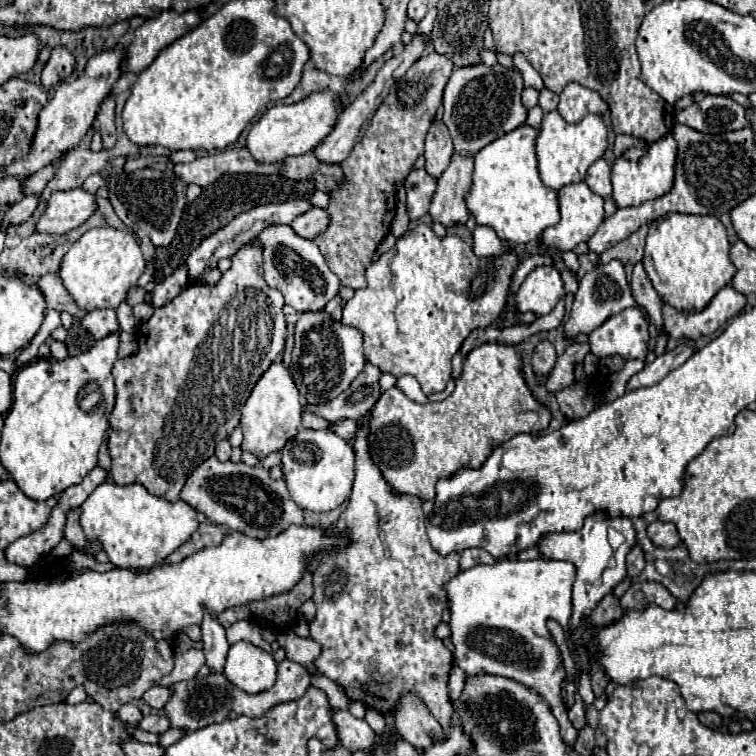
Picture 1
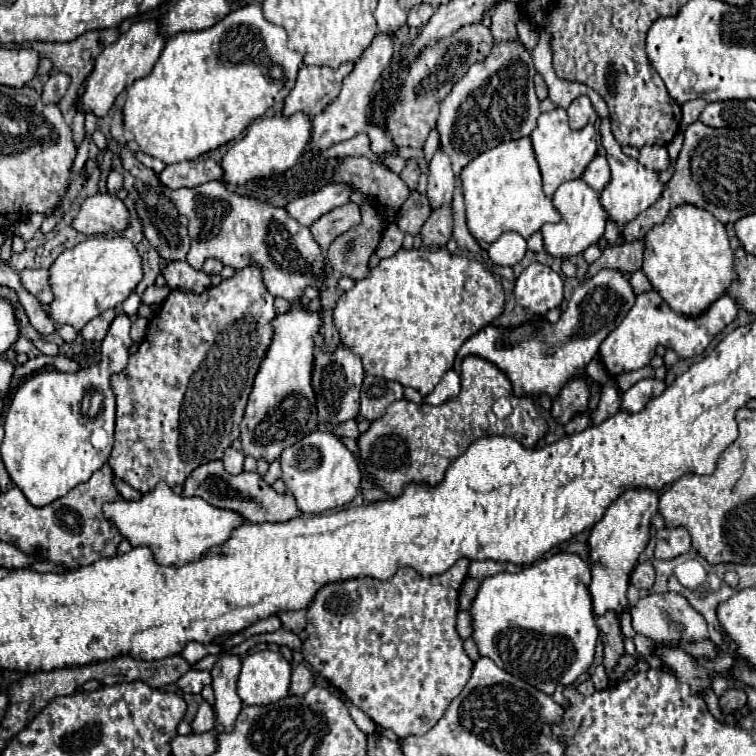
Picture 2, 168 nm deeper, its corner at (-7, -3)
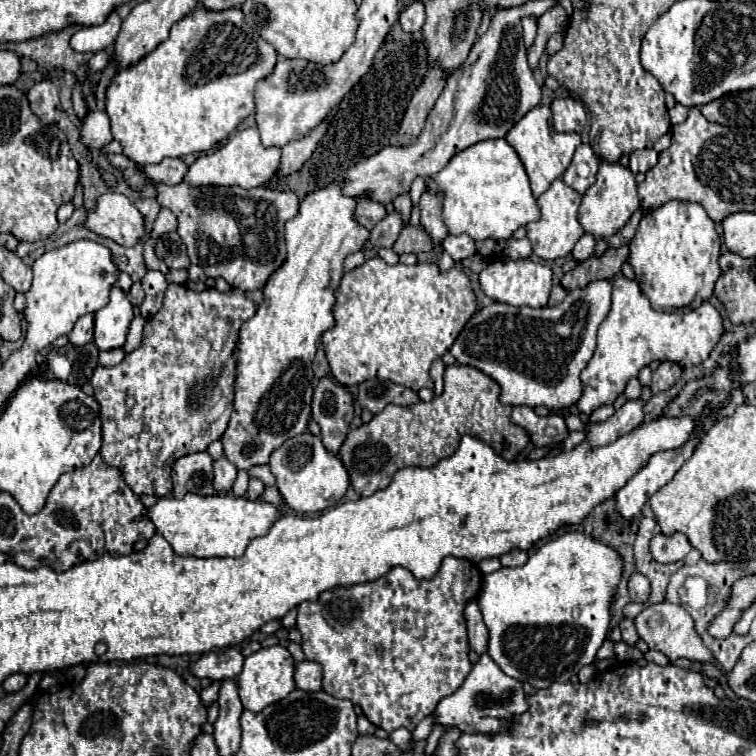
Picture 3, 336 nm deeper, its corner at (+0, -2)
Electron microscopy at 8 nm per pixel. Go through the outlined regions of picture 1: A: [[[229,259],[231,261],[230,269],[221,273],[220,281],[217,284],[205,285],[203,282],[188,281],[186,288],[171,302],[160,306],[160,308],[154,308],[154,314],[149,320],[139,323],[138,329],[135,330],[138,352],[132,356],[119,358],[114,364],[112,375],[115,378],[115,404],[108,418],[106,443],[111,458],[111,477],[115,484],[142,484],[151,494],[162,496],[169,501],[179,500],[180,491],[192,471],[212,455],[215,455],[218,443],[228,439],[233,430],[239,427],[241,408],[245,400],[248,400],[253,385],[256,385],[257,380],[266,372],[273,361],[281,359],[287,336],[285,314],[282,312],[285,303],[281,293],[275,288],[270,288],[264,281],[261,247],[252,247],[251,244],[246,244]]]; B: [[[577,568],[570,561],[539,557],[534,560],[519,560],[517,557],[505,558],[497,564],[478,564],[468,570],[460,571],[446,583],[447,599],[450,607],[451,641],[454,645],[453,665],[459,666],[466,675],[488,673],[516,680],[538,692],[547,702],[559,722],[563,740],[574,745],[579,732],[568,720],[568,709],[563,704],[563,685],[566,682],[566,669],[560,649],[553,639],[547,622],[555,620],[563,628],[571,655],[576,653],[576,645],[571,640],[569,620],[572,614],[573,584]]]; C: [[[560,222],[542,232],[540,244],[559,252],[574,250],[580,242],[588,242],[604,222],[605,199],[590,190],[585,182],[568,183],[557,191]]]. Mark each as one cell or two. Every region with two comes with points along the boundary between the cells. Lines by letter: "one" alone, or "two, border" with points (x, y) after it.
A: one
B: one
C: one

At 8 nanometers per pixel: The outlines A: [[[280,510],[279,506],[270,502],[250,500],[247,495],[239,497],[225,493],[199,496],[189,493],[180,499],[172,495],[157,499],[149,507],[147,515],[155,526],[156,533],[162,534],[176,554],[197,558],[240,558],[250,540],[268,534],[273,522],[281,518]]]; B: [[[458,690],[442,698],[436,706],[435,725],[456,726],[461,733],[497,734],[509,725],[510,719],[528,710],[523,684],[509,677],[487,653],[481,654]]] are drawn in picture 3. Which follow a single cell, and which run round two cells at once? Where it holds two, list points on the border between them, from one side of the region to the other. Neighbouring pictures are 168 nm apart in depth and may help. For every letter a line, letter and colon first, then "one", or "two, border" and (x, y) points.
A: one
B: one

